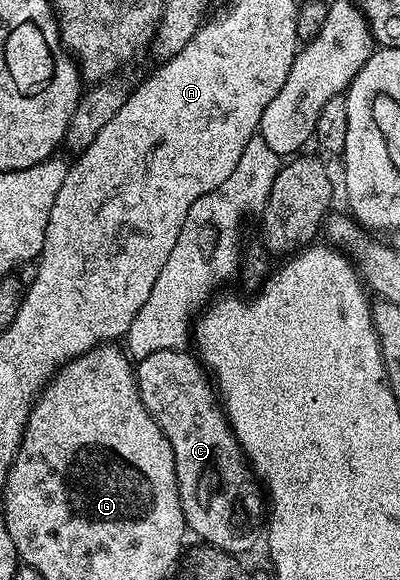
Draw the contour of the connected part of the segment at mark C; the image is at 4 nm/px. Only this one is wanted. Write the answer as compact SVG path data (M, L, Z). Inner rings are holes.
M188 349L151 352L151 356L143 356L136 363L135 373L143 408L151 412L155 424L159 424L163 436L167 436L167 444L171 444L173 449L175 476L186 527L192 533L194 530L206 546L245 556L262 537L267 522L267 498L252 466L245 461L240 444L235 440L212 377Z

